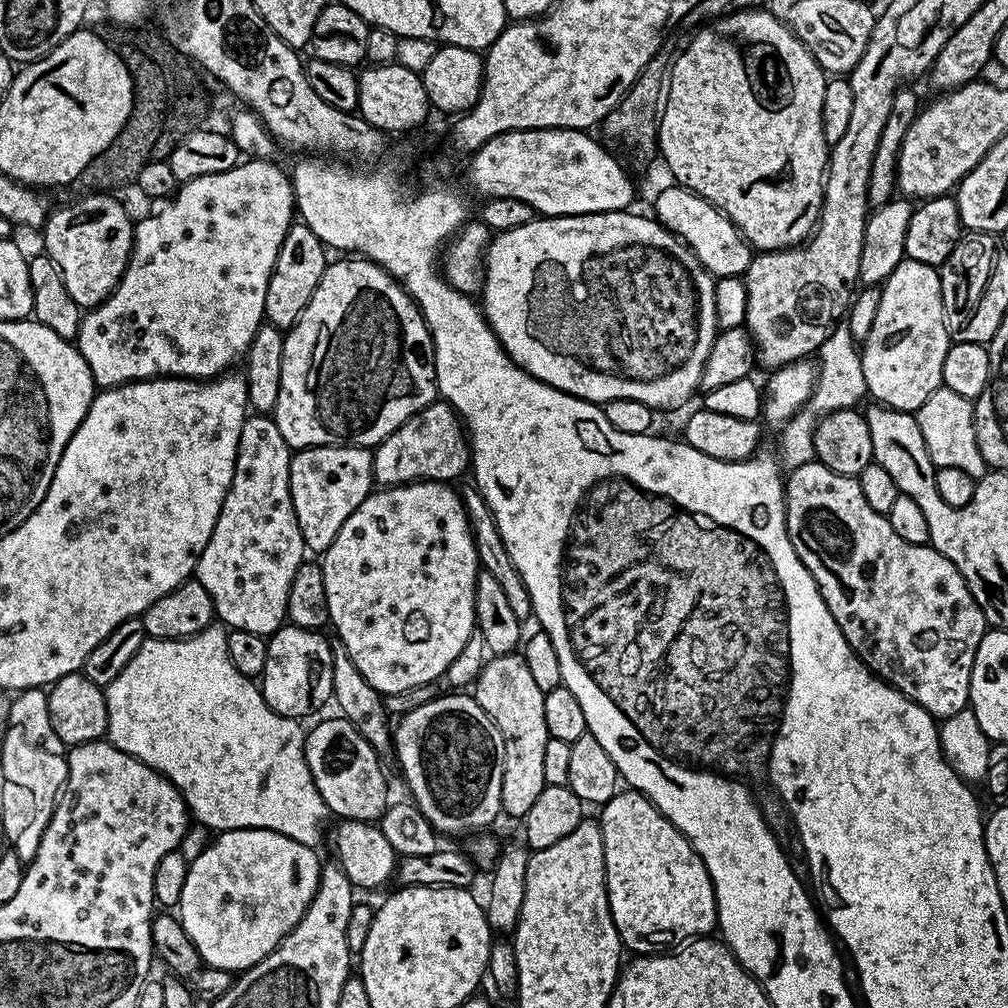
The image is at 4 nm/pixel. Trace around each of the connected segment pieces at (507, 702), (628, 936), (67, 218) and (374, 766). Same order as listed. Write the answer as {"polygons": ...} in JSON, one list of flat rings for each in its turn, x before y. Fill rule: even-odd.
{"polygons":[[[520,654,492,656,474,681,474,695,478,706,486,710,504,739,500,807,505,817,508,815,523,818,546,786,544,755,546,742,550,737,546,730,544,693,538,690,534,677]],[[635,790,617,791,614,798,610,798,610,802,606,802,599,809,598,819,600,829,602,830,602,842,604,843,604,877,608,883,608,905,610,906,610,914,614,926,620,935,621,945,625,949,628,948,632,954,652,954,657,950,672,950,677,946,683,945,685,942,691,941,693,938,704,938,709,935,708,932,717,927,716,922,716,887,712,885,710,874,706,870,706,866,702,862,702,858,694,850,694,846,690,843,681,832,664,817,664,815,655,808,655,806,642,795,641,792]],[[84,194,84,197,82,197,81,200,76,200,73,204,68,204,65,208,58,209,57,212,55,209,55,211,49,215,48,219,44,221,44,227,42,229,42,235,44,235,43,251,58,266,58,270,62,274,62,282,66,282,66,290,70,293,70,298,74,298,74,302,78,302,78,306,82,310,98,307,98,305,101,304,112,291,114,291,114,289,118,286,118,282,122,278,122,274,126,270,128,259,132,253,134,220,133,217,128,217,127,210,115,200,116,198,117,197,112,194]],[[335,719,309,727,304,737,304,757,318,786,318,794,322,794,322,802,328,807,329,813,333,817,340,816,336,818,341,821,379,821,390,803,388,784,380,769,381,757,349,720]]]}

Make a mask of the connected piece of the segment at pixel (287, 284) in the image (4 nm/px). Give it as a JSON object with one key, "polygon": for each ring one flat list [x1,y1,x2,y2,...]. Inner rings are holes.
{"polygon":[[303,222,293,223,278,250,278,258,270,274,270,286,266,286,264,320,267,323,281,330,295,326,302,310,310,302,322,274,328,268,330,257,327,254,325,244,318,238,318,234,314,234,314,230,310,230,310,226]]}

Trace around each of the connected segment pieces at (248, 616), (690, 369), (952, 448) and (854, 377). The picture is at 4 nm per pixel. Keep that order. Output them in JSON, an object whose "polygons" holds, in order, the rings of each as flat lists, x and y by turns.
{"polygons":[[[252,414,245,419,238,438,232,481,222,502,218,522,214,522,210,542,206,542,206,550,202,550,194,573,206,594,210,594,219,623,229,629,246,630,267,638,275,634,288,615,290,582,294,582,294,574,298,574,300,565,306,560,302,530,298,526,290,494,292,454,293,449,288,447,286,438,282,438,282,430,278,430,271,415]],[[625,210,591,212,585,216,546,216,534,218,522,226,497,231,492,237,491,244,488,245,488,254,484,258,482,311,508,357,519,368,525,368,543,384,549,384,580,400,590,400,601,406,611,400,626,398,642,402,653,410,680,408,695,392,698,392,706,358,710,358,710,350,718,335,716,280,712,273,698,262,692,249,687,248,670,230,663,228,659,220,651,215,635,216,634,213,635,211]],[[939,387,915,413,918,426,922,426,922,438,926,438,926,450,937,468,942,466,958,466,958,470,966,470,966,474,977,478,984,475,986,465,978,450,976,441,976,414,973,401,962,398,962,394,954,394,954,390]],[[841,320,832,328,831,334,816,353,816,360,816,385,811,397,803,409,797,411,779,431,780,448,776,452,779,463,788,470,811,463,815,459,813,436,818,420,842,409,853,409,862,398,867,397,858,342,850,334,847,321]]]}

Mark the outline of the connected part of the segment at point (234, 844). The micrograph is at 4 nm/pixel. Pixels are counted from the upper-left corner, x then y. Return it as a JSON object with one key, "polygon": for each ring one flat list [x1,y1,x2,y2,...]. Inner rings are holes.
{"polygon":[[230,828,217,836,220,837,216,841,212,840,191,857,178,905,178,919,207,967,239,974,275,952,294,926,298,926,318,891,322,860,316,857,317,849,313,845,294,842,294,838,286,838,286,834,274,830]]}

